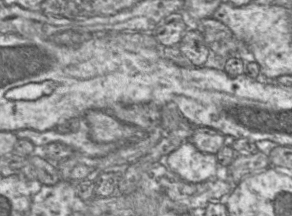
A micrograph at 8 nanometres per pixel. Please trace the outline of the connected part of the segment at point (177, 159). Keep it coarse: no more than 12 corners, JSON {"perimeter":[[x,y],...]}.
{"perimeter":[[187,141],[164,164],[180,178],[201,183],[218,177],[215,154]]}

